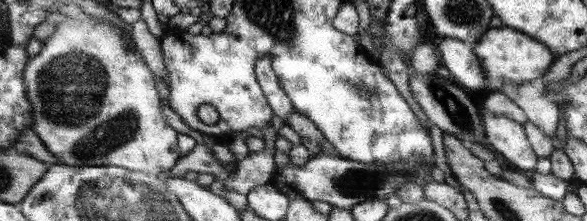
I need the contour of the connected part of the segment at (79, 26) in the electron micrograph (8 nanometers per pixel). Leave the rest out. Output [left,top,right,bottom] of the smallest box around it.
[25,16,180,175]

